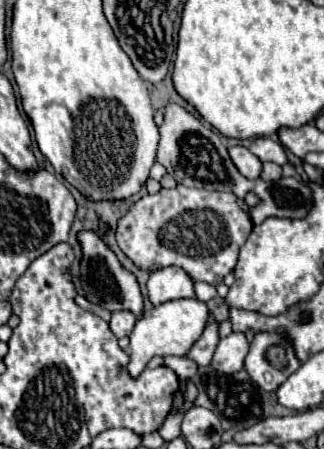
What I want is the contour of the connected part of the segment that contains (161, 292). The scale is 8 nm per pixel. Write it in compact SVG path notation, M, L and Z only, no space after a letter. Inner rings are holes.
M161 268L151 272L147 280L147 298L153 306L159 306L177 298L193 298L193 280L181 268Z

